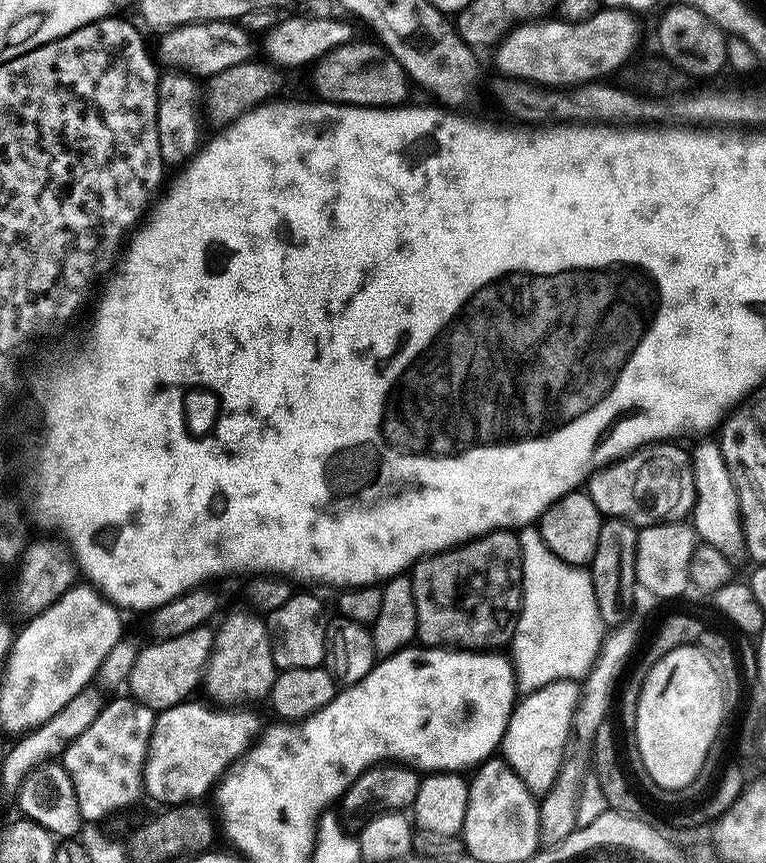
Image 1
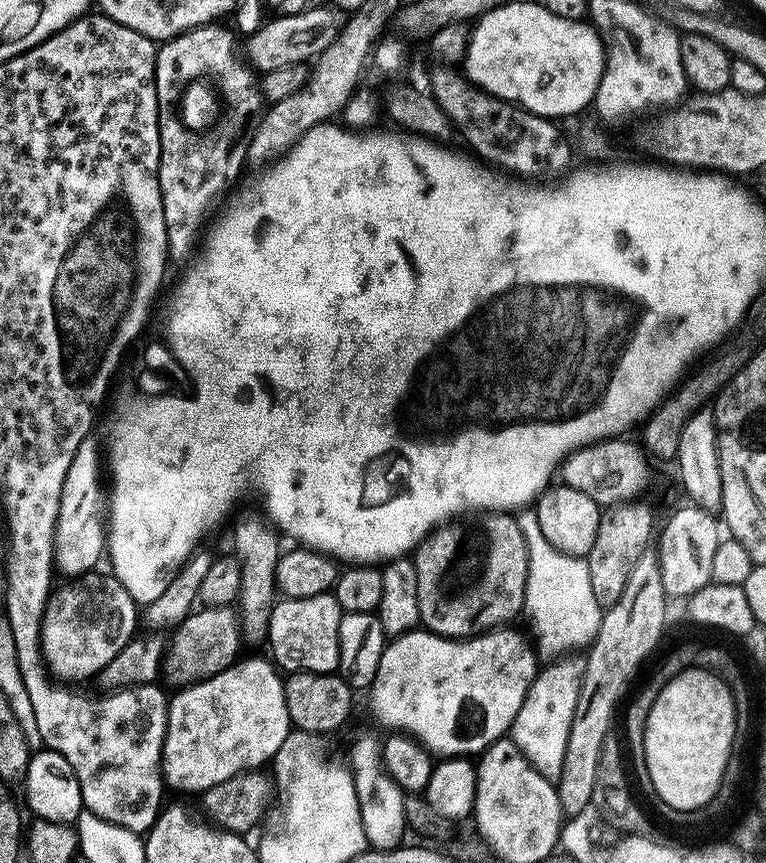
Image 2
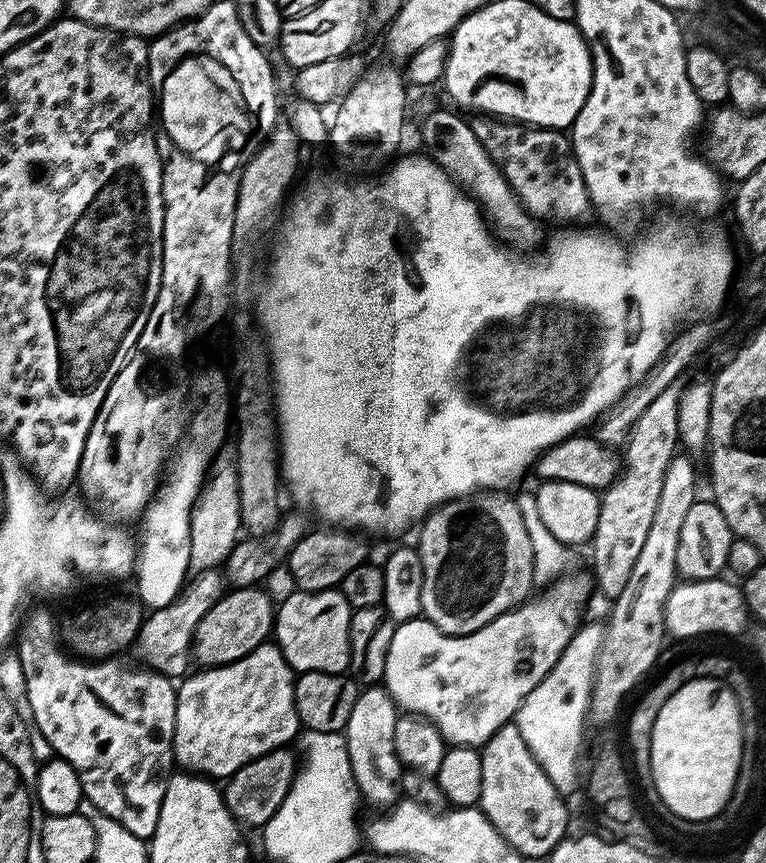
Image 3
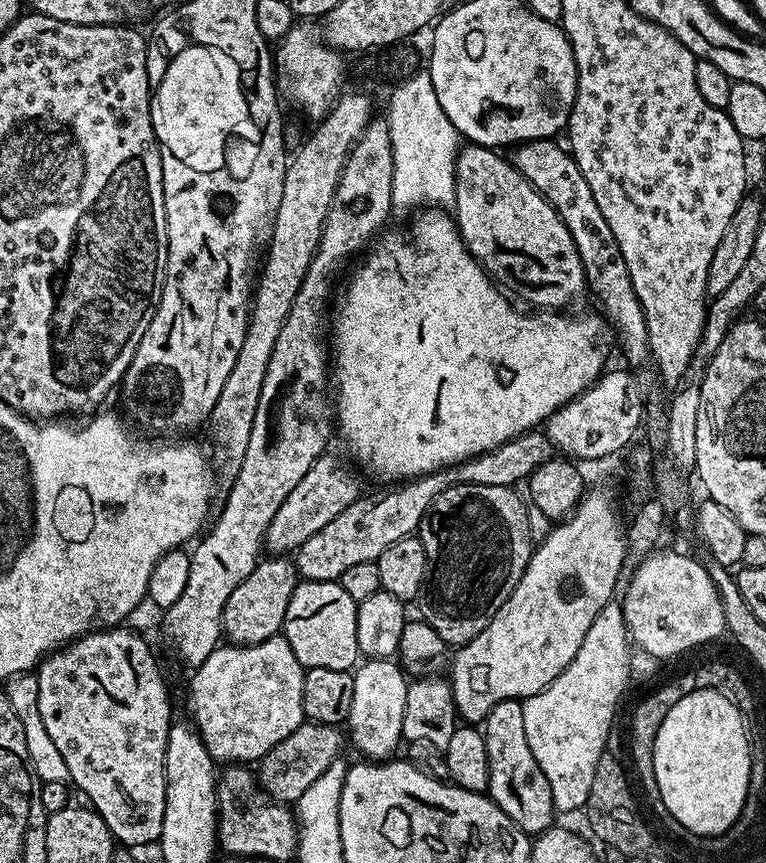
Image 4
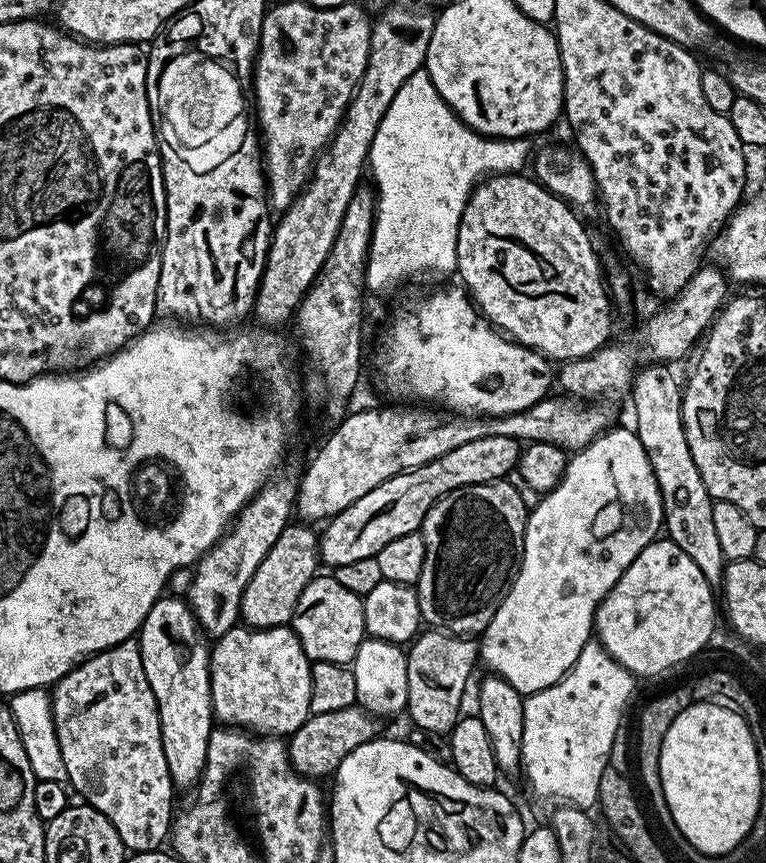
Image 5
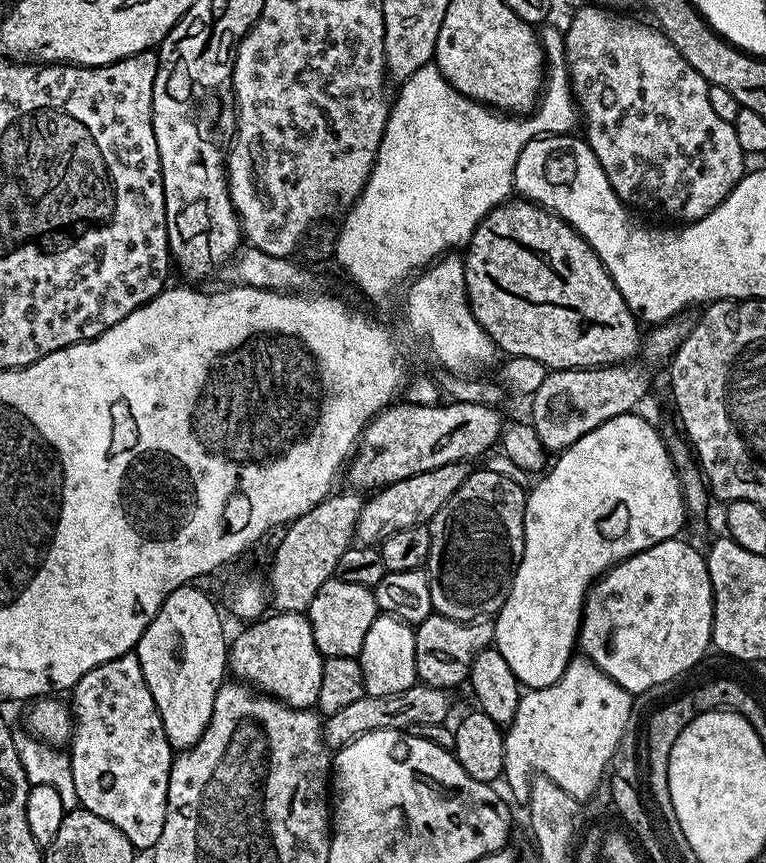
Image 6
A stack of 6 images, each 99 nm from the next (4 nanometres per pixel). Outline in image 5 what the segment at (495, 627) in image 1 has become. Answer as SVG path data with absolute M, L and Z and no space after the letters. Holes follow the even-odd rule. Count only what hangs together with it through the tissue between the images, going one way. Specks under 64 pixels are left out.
M505 478L495 480L493 484L462 486L430 506L422 525L426 562L422 562L422 574L414 585L421 621L429 629L450 632L453 636L476 638L486 630L498 606L502 606L512 585L512 578L518 571L530 511L529 505L524 505L525 493L512 482Z

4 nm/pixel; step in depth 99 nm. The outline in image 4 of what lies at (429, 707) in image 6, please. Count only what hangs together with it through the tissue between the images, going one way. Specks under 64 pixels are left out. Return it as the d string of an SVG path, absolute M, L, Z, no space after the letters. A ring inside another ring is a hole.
M305 722L294 730L287 738L282 738L274 750L270 750L258 761L258 784L269 800L285 806L295 805L302 794L319 775L330 766L340 755L340 731L334 724L314 724Z

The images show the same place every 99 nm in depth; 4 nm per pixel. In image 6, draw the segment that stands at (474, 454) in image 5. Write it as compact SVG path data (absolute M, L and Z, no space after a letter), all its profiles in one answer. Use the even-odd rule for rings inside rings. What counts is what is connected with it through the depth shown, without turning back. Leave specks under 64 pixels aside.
M465 461L450 462L446 466L438 466L434 470L426 470L422 474L399 480L393 484L385 484L383 488L373 491L372 498L364 500L364 508L358 514L355 539L364 546L379 545L381 540L390 534L398 534L398 530L406 530L406 526L428 524L438 510L466 482L469 465Z

